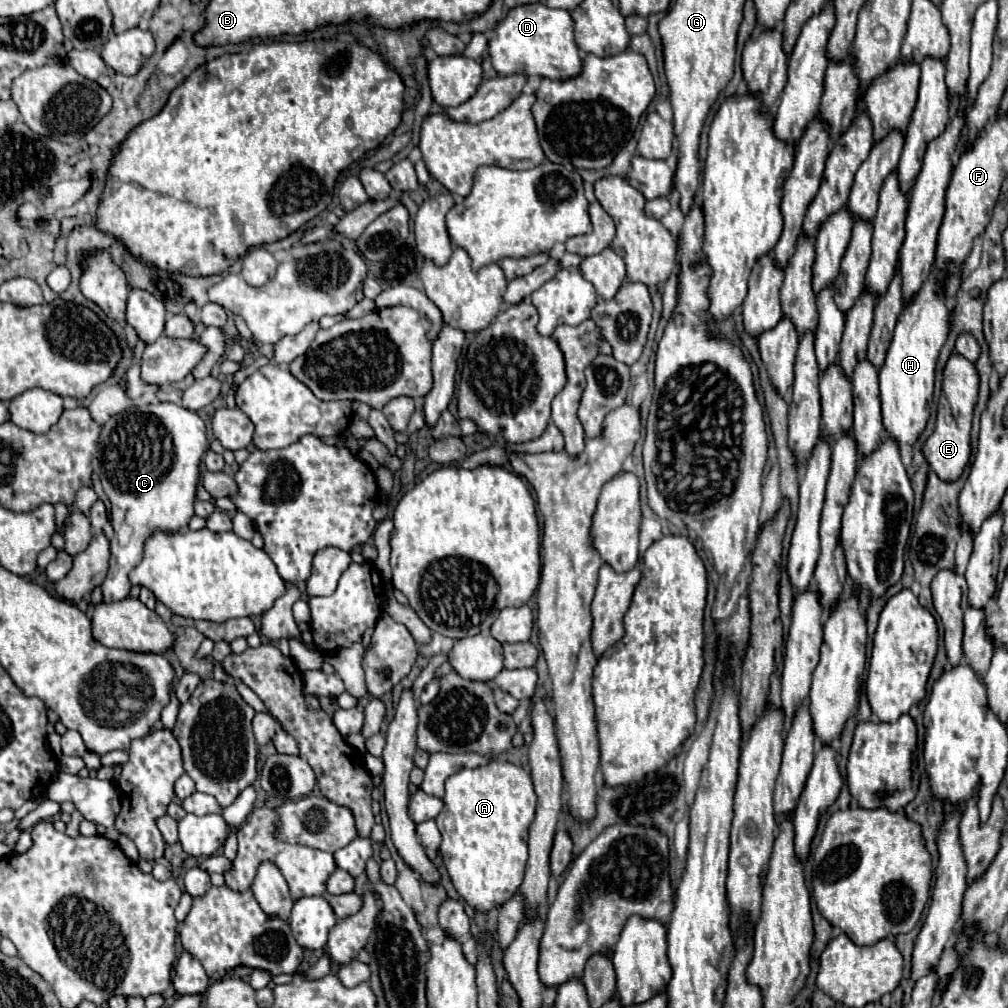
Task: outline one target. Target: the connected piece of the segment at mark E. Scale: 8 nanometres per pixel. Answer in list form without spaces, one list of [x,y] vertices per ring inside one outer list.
[[[952,353],[944,367],[944,383],[942,383],[942,393],[946,395],[950,405],[944,399],[940,399],[936,431],[928,437],[924,445],[924,455],[940,479],[946,479],[946,481],[958,479],[970,461],[970,451],[972,451],[970,449],[970,427],[972,427],[972,411],[978,399],[978,383],[980,379],[978,379],[976,365],[968,361],[966,357]]]

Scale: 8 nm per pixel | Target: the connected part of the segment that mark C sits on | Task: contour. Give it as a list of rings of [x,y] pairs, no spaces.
[[[134,403],[130,409],[114,415],[100,433],[100,447],[96,453],[98,459],[98,477],[102,487],[112,503],[112,527],[114,539],[110,541],[110,571],[102,583],[104,603],[122,601],[130,593],[128,573],[142,559],[142,545],[156,529],[162,531],[184,531],[190,517],[194,515],[196,485],[200,481],[200,461],[208,449],[206,425],[190,409],[178,407],[174,403]]]

